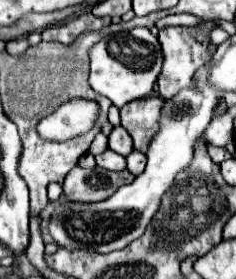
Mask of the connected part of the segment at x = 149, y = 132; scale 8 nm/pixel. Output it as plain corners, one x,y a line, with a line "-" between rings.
145,97
131,101
121,109
121,125
129,131
135,149
141,153
147,153
147,147
159,129
163,103
161,97

